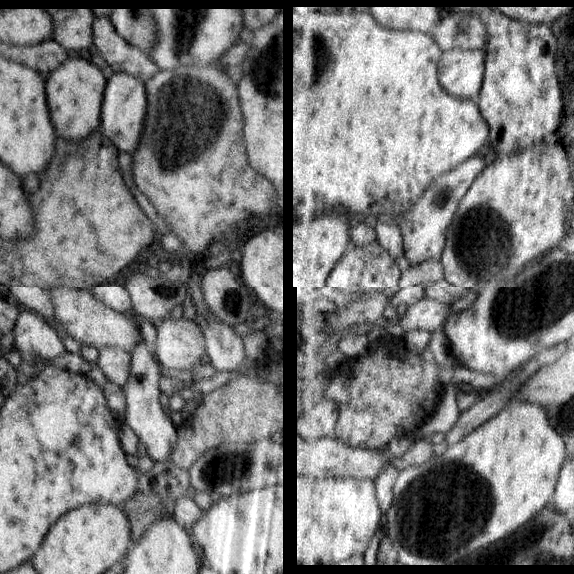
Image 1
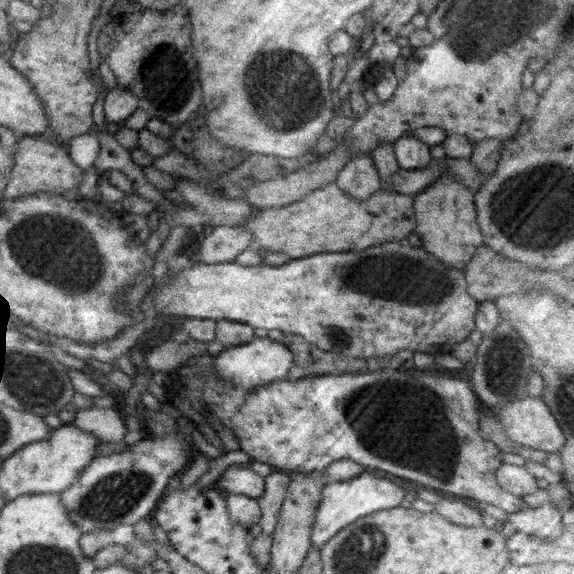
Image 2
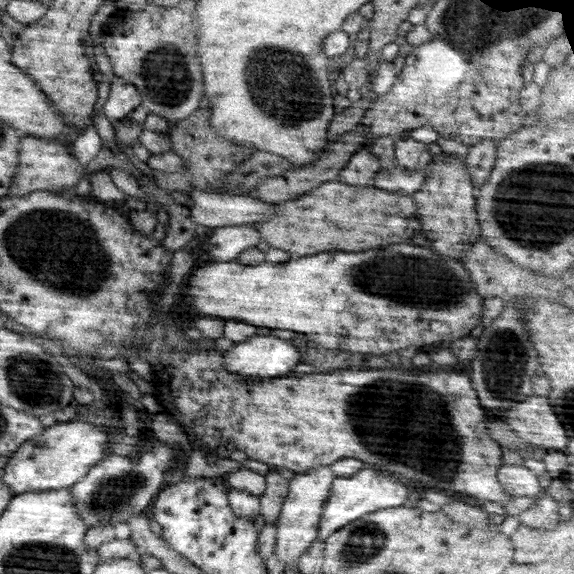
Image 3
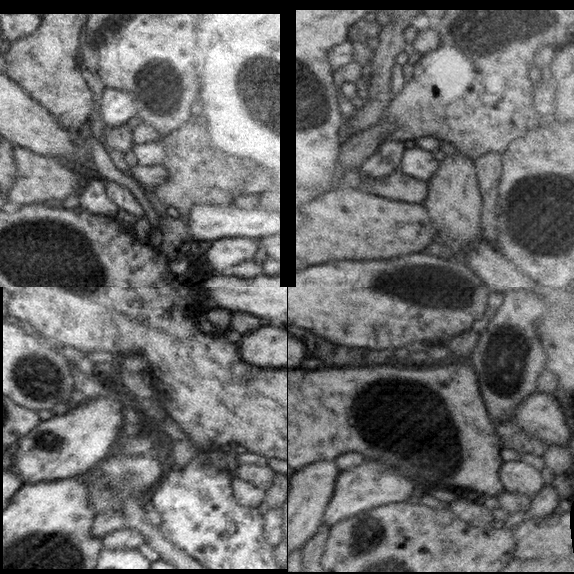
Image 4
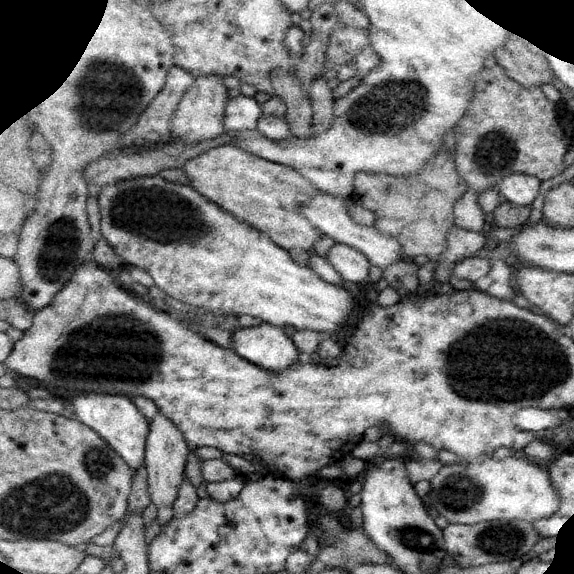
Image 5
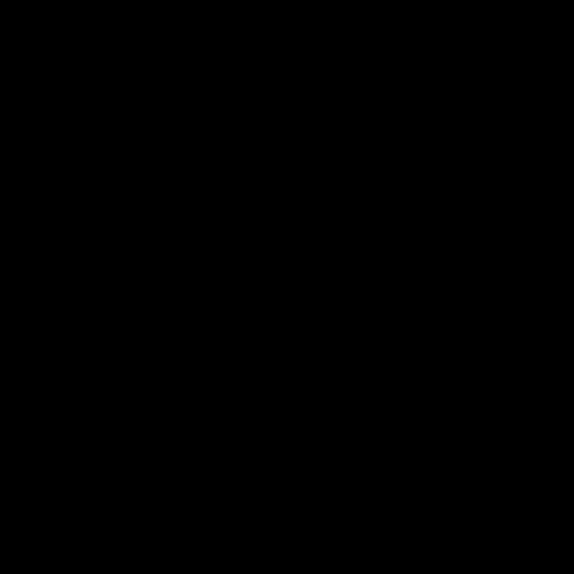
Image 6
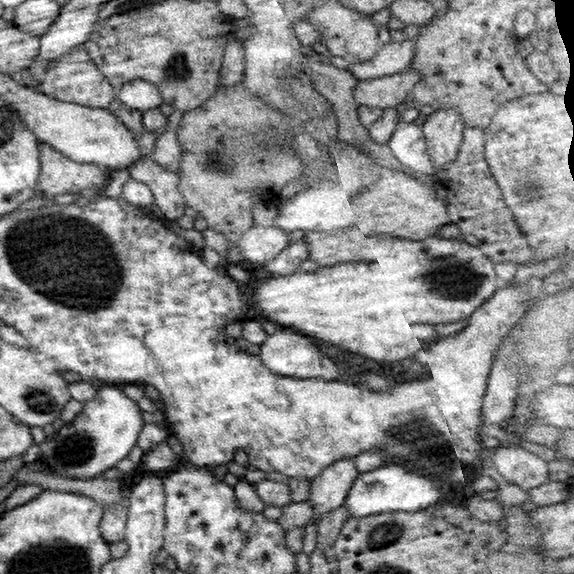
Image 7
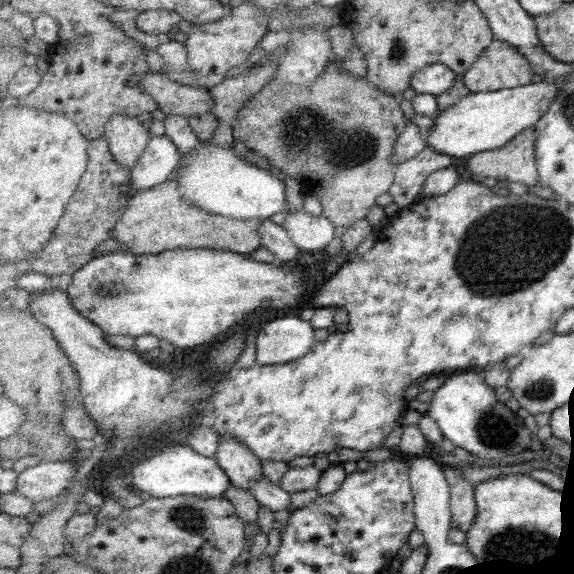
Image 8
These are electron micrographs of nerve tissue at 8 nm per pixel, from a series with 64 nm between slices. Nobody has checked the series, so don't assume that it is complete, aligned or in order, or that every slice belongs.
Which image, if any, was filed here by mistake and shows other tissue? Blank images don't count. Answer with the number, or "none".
1

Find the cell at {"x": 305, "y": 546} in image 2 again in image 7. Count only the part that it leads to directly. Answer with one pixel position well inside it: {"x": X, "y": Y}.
{"x": 328, "y": 490}

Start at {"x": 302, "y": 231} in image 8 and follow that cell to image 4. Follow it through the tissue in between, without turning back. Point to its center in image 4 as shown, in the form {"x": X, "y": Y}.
{"x": 225, "y": 253}

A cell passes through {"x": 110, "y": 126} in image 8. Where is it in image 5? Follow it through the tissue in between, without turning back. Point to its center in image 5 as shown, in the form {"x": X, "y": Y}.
{"x": 198, "y": 116}

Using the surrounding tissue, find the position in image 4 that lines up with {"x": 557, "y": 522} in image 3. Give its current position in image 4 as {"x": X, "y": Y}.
{"x": 557, "y": 519}

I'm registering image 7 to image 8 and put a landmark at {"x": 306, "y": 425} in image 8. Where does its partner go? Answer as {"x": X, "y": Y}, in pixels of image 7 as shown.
{"x": 271, "y": 437}

